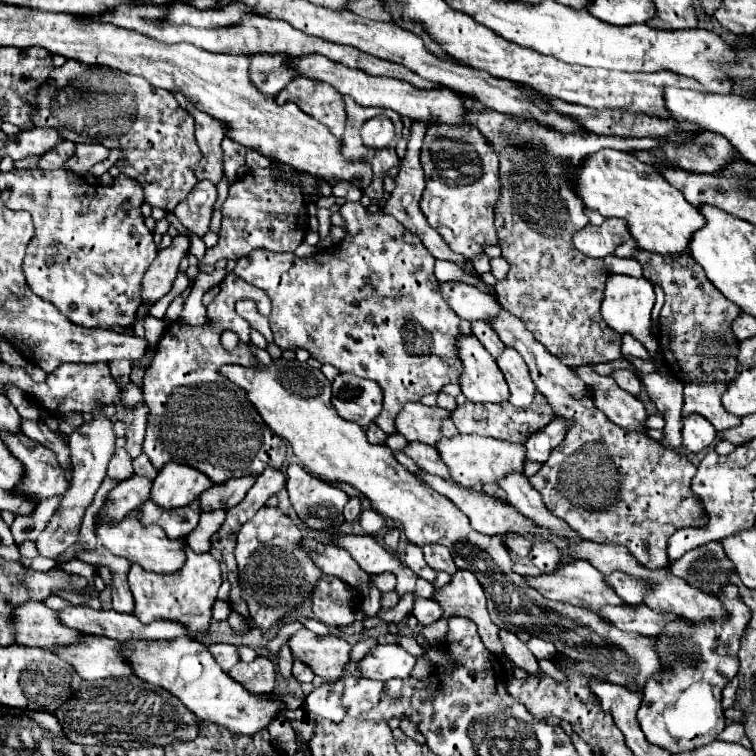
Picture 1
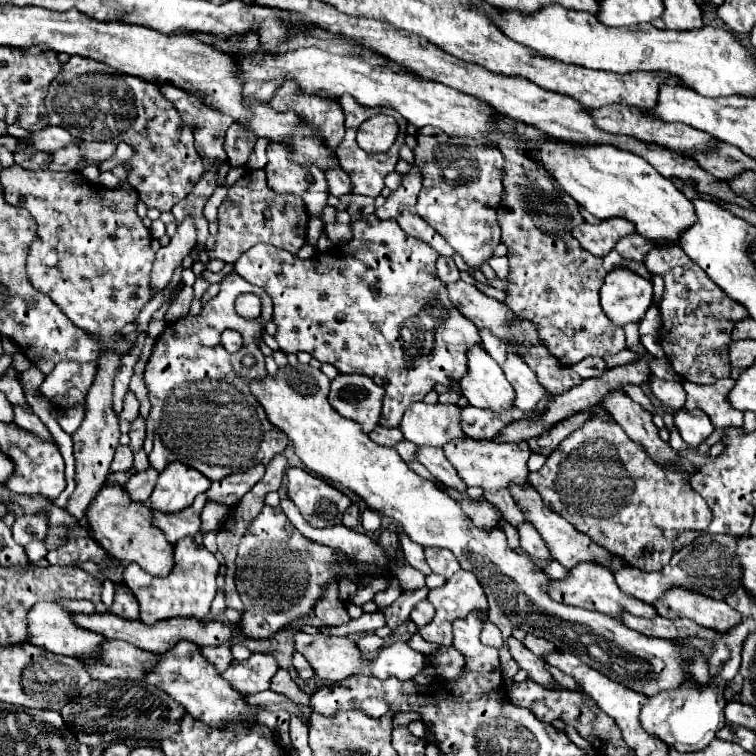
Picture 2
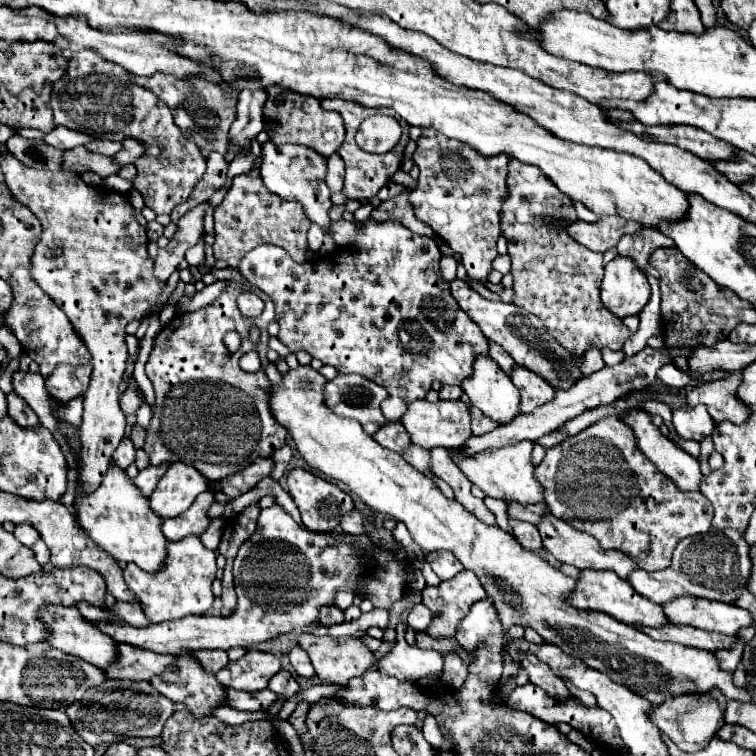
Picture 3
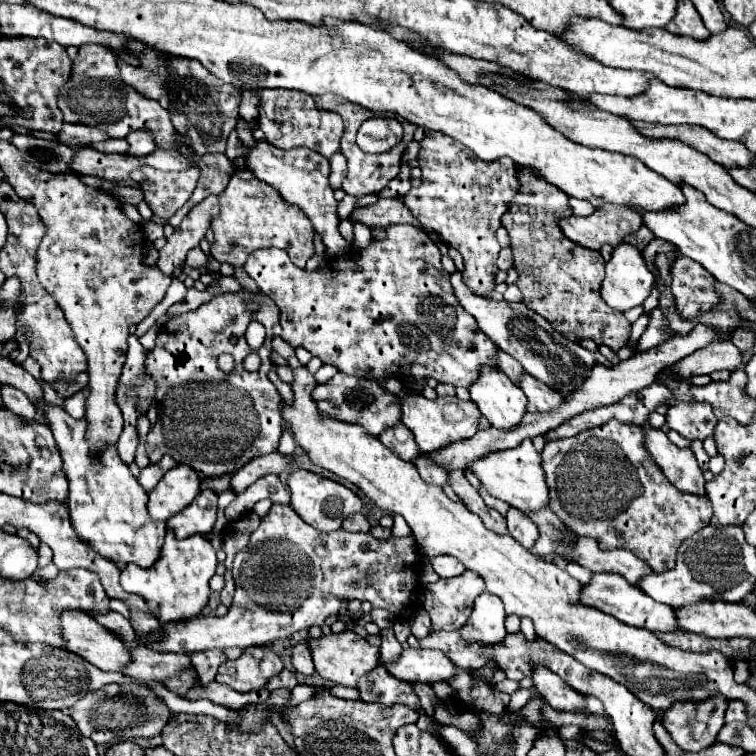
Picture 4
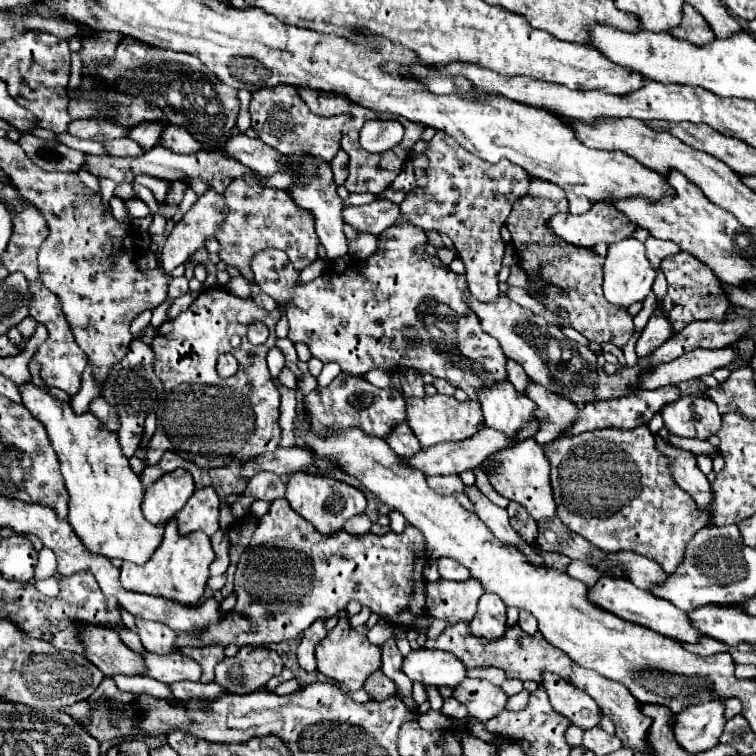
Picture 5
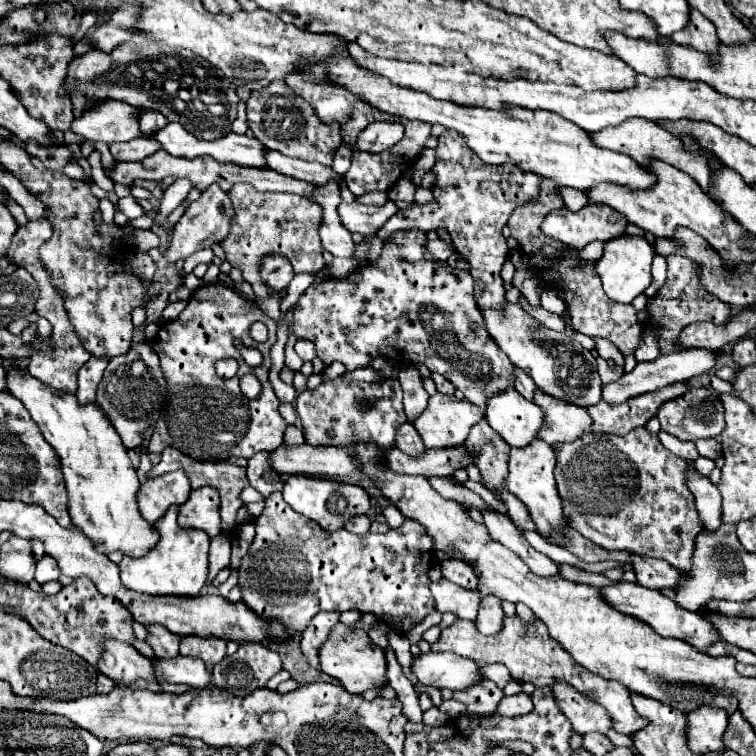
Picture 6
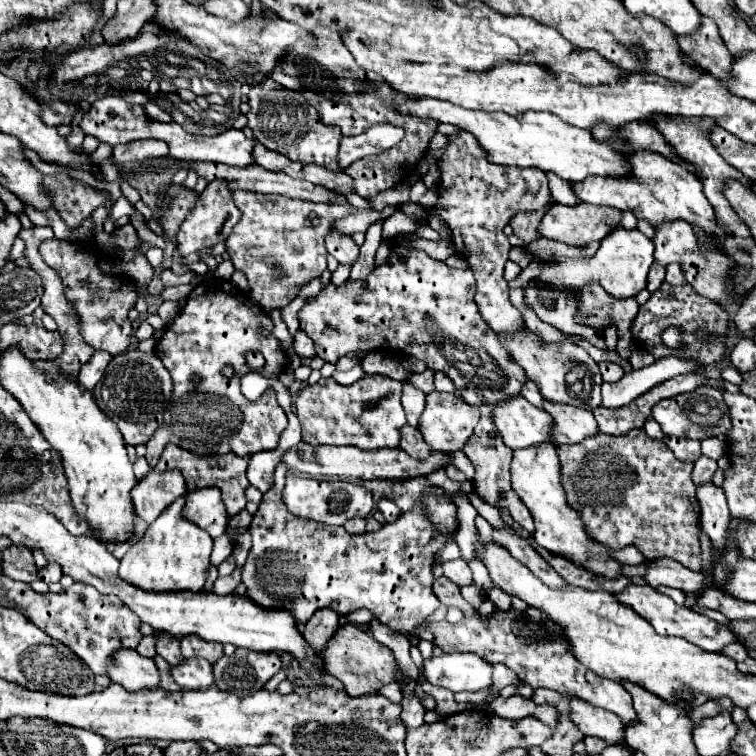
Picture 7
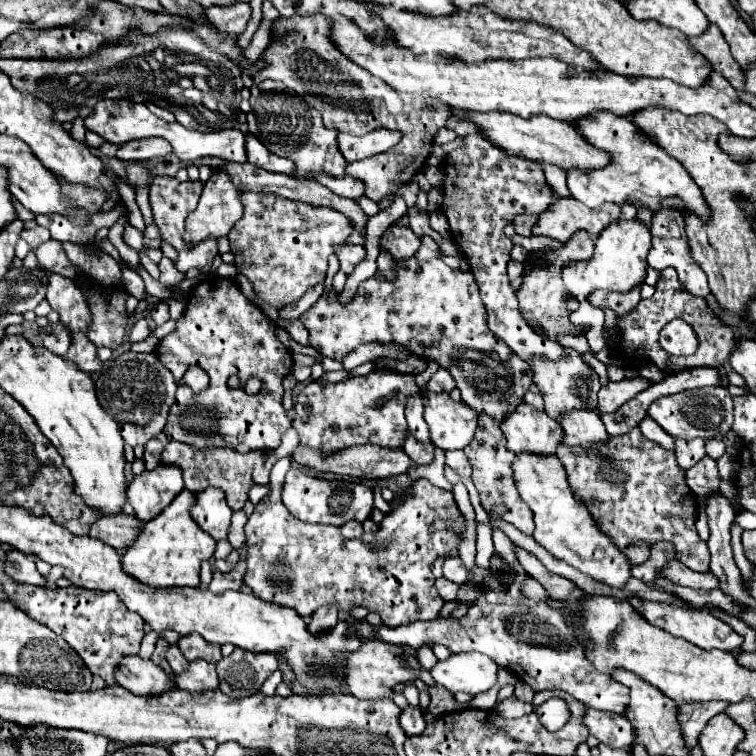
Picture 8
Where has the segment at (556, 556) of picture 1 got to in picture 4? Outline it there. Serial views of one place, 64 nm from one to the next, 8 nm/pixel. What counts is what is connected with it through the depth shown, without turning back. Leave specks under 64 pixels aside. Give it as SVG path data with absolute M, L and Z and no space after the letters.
M512 508L512 512L508 512L506 522L508 522L510 536L514 536L524 548L532 550L534 544L536 544L536 540L538 540L538 528L536 528L536 524L530 518L526 518L516 508Z

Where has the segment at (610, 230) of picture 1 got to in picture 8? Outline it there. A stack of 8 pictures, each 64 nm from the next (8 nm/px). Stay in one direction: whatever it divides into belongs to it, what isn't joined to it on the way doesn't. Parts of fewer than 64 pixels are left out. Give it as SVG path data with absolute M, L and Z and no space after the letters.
M560 198L556 204L552 204L546 212L540 214L540 220L532 228L536 236L548 236L556 238L560 242L570 240L574 232L588 232L592 238L600 236L600 232L616 222L620 216L620 208L616 204L608 210L602 208L588 208L586 204L574 200L574 198Z

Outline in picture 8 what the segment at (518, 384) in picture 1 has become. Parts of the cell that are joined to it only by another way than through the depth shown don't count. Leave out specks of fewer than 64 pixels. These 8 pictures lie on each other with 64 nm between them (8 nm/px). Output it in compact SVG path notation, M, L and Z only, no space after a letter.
M592 410L570 412L570 416L562 416L560 426L564 430L562 444L566 444L566 446L588 448L588 444L608 440L608 432L604 430L602 420Z

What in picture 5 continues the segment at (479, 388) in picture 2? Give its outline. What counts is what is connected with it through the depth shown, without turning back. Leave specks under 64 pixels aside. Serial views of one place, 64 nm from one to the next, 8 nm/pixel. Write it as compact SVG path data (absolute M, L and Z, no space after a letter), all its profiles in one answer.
M508 380L482 386L478 390L478 402L482 406L486 426L508 436L516 436L518 430L534 418L532 400L514 392Z

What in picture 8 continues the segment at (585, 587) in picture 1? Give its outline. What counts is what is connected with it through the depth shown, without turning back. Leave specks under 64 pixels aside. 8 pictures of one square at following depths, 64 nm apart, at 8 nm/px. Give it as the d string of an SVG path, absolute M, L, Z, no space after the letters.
M632 596L630 604L636 608L636 612L640 612L656 628L662 628L664 632L670 632L672 636L680 636L680 638L692 642L698 648L704 648L704 650L714 650L716 648L716 650L732 652L732 650L742 646L742 636L738 636L728 624L724 624L722 620L714 618L708 612L688 610L688 608L682 608L682 606L676 606L676 604L668 604L668 602L648 602L648 600L642 600L638 596Z

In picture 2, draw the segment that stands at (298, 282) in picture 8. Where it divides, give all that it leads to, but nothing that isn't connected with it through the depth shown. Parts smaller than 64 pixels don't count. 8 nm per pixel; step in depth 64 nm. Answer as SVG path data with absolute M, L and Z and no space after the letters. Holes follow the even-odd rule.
M412 164L408 176L404 176L404 180L402 180L402 186L398 190L394 190L386 198L386 204L376 210L376 216L378 218L394 218L394 220L398 220L398 224L410 236L414 236L418 240L424 240L440 256L452 258L454 250L450 248L450 244L438 232L434 232L434 228L430 228L430 224L426 224L426 220L422 220L418 216L418 212L414 212L414 204L416 204L420 188L422 188L422 176L418 172L418 166ZM248 170L238 182L230 186L226 200L218 208L218 224L220 228L216 234L216 244L208 252L208 258L234 264L246 250L250 250L258 242L266 242L296 254L306 242L308 212L302 198L278 196L276 192L272 192L272 188L266 184L264 170Z

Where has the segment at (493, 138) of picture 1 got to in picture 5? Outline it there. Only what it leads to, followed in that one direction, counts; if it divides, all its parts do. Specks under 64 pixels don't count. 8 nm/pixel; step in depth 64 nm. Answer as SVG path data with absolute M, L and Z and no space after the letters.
M530 176L530 192L526 192L522 200L514 202L514 208L506 220L506 228L520 258L518 264L528 276L526 292L558 316L558 328L564 328L560 310L566 310L568 324L590 342L610 342L622 348L634 332L632 316L626 308L614 308L614 304L608 304L602 294L605 259L592 248L574 248L574 244L566 244L566 240L558 240L558 236L546 228L546 220L558 212L568 212L566 192L550 182Z

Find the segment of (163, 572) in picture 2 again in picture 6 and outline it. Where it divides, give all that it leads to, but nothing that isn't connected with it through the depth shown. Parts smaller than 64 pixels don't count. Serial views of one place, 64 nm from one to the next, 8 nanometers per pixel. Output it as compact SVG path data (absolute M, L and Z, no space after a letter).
M10 370L6 374L10 392L26 406L32 420L40 426L46 442L60 458L62 476L70 498L70 518L74 526L102 554L120 550L126 556L142 558L158 542L158 532L138 512L136 492L140 480L130 464L128 452L110 420L94 406L80 406L76 396L48 388L28 372Z

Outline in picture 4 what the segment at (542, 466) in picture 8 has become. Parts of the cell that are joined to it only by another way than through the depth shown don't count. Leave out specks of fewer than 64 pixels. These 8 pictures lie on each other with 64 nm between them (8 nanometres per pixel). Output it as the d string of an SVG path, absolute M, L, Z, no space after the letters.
M524 440L520 446L510 450L502 450L494 454L490 452L490 456L482 456L482 460L474 460L474 464L470 464L468 470L472 470L472 474L482 482L482 486L488 490L490 496L500 498L522 512L534 512L548 504L548 486L540 466L540 454L534 450L532 440Z

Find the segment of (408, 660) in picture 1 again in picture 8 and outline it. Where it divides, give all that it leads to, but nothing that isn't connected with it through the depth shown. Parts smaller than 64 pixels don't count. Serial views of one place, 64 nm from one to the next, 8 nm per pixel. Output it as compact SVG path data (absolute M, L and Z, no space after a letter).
M478 652L450 654L446 660L438 660L430 674L436 684L452 694L468 692L476 696L496 684L498 664Z

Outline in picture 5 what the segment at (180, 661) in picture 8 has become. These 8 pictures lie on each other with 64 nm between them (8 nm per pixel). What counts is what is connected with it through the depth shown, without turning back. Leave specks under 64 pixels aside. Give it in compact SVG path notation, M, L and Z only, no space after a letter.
M136 620L136 632L148 652L166 656L176 650L174 640L178 638L178 634L172 628L166 628L154 620Z

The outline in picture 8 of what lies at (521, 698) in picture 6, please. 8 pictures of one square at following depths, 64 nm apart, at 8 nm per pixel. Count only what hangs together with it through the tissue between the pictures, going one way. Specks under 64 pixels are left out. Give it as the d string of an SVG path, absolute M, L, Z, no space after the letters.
M516 696L506 698L506 700L500 700L500 702L494 706L494 710L496 710L500 716L506 716L506 718L520 718L520 716L524 716L524 714L534 712L534 708L532 708L530 702L522 702L522 700L518 700Z

